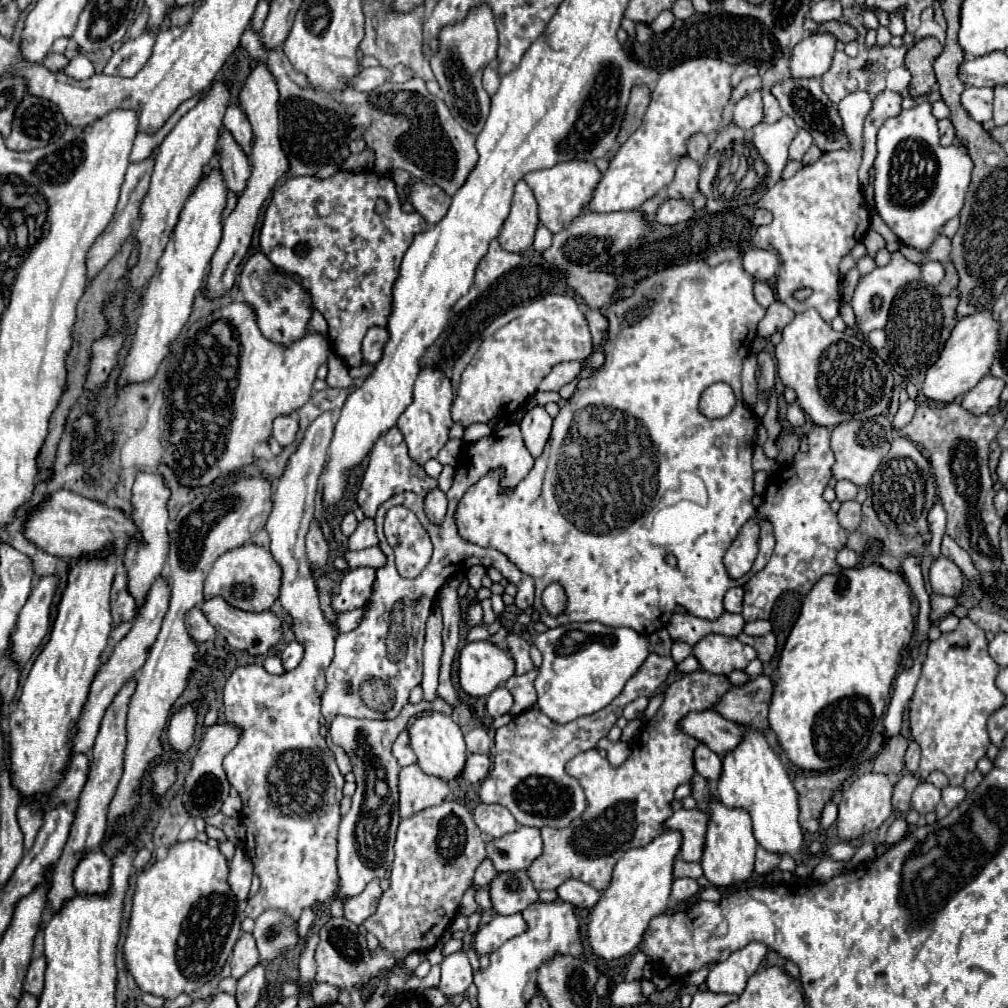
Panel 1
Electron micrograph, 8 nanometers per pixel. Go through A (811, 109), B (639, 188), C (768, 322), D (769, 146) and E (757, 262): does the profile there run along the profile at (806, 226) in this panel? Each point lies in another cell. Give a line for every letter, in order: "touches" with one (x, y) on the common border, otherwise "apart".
A: touches (843, 134)
B: apart
C: touches (786, 305)
D: touches (773, 185)
E: touches (775, 254)

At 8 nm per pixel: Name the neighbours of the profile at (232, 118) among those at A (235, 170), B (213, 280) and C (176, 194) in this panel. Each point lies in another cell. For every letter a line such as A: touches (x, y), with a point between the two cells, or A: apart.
A: touches (236, 140)
B: touches (249, 124)
C: touches (223, 115)

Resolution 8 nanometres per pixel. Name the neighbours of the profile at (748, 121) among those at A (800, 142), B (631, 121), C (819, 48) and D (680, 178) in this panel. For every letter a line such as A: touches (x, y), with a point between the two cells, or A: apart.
A: apart
B: apart
C: apart
D: apart

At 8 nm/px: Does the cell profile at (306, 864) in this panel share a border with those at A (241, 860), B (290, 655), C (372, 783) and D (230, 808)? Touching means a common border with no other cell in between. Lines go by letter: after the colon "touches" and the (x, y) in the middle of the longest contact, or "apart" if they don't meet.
A: touches (248, 857)
B: touches (301, 657)
C: touches (338, 879)
D: touches (239, 796)

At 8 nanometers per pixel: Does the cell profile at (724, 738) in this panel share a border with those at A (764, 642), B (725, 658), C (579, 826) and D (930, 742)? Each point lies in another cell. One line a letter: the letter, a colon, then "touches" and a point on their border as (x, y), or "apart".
A: apart
B: apart
C: touches (686, 714)
D: apart

